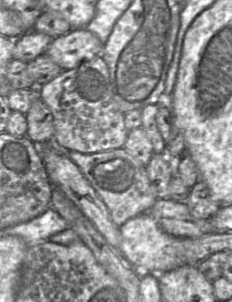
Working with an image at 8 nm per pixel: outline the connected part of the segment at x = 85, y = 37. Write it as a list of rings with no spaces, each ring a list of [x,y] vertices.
[[[86,27],[73,28],[68,33],[54,37],[46,54],[62,70],[69,70],[102,55],[104,44]]]

